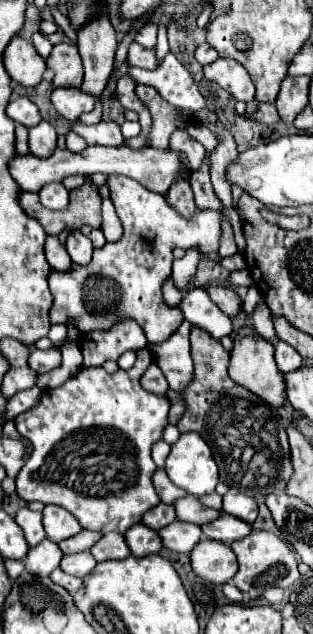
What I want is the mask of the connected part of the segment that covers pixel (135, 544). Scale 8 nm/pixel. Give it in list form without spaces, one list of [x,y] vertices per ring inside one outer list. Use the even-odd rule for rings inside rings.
[[[137,523],[133,525],[127,533],[125,533],[125,541],[131,549],[131,555],[135,557],[145,557],[145,555],[153,555],[161,551],[161,539],[157,531],[151,531],[149,527]]]

